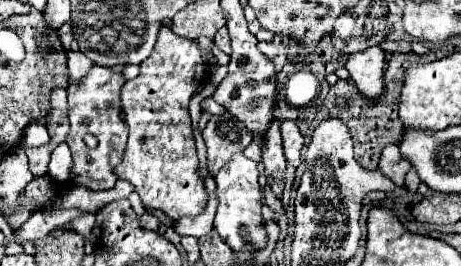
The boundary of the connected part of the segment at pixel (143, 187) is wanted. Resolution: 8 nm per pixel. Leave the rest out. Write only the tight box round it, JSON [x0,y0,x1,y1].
[116,26,206,220]

